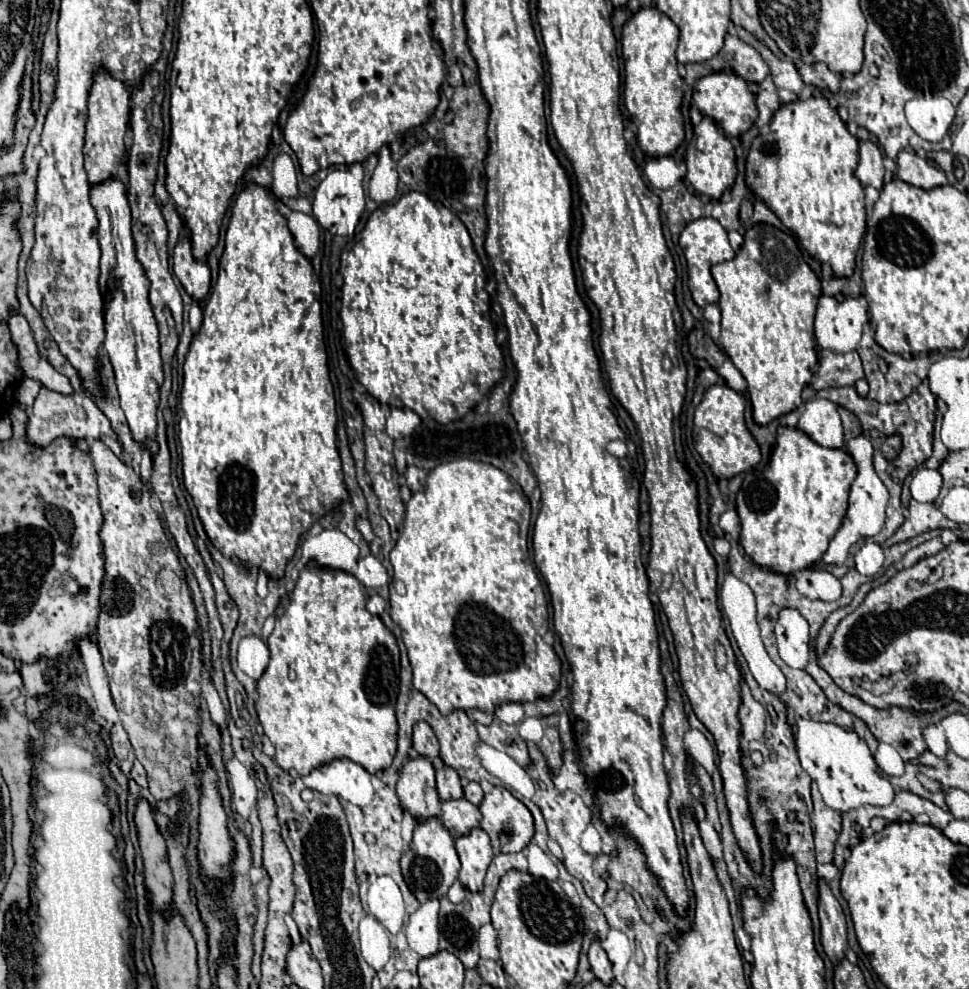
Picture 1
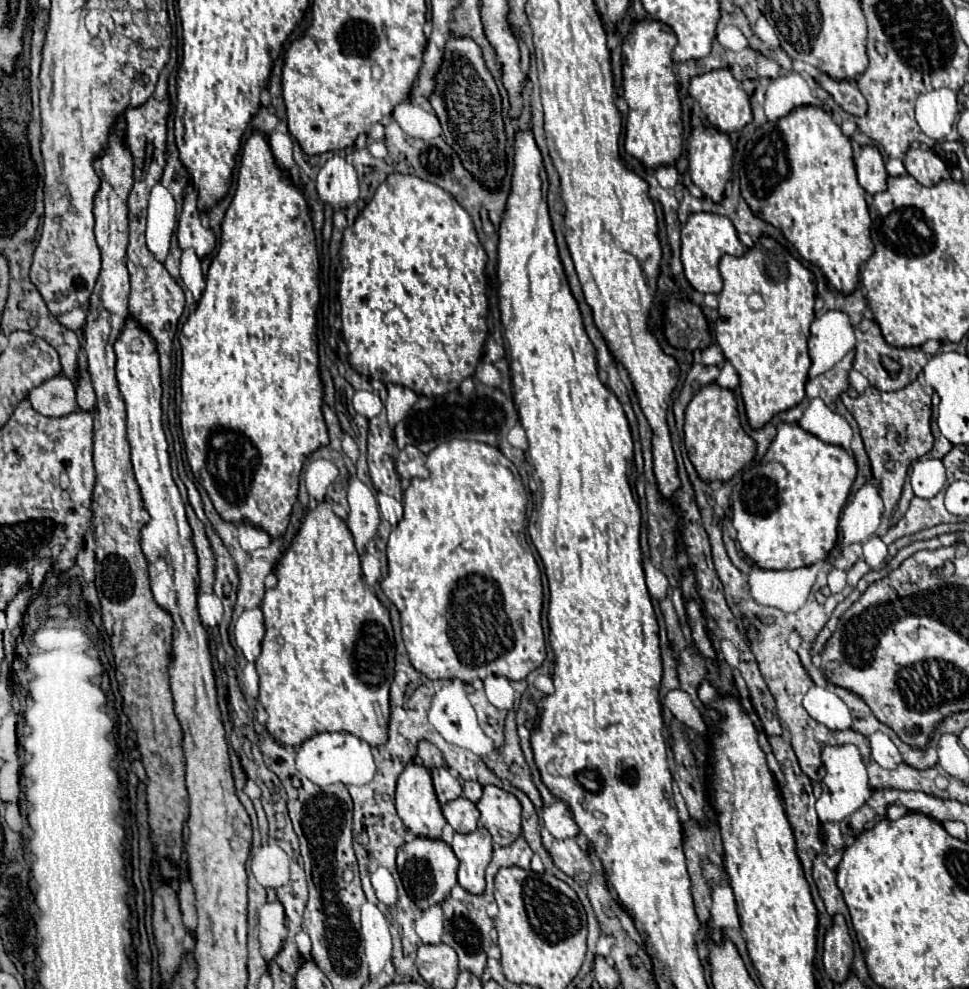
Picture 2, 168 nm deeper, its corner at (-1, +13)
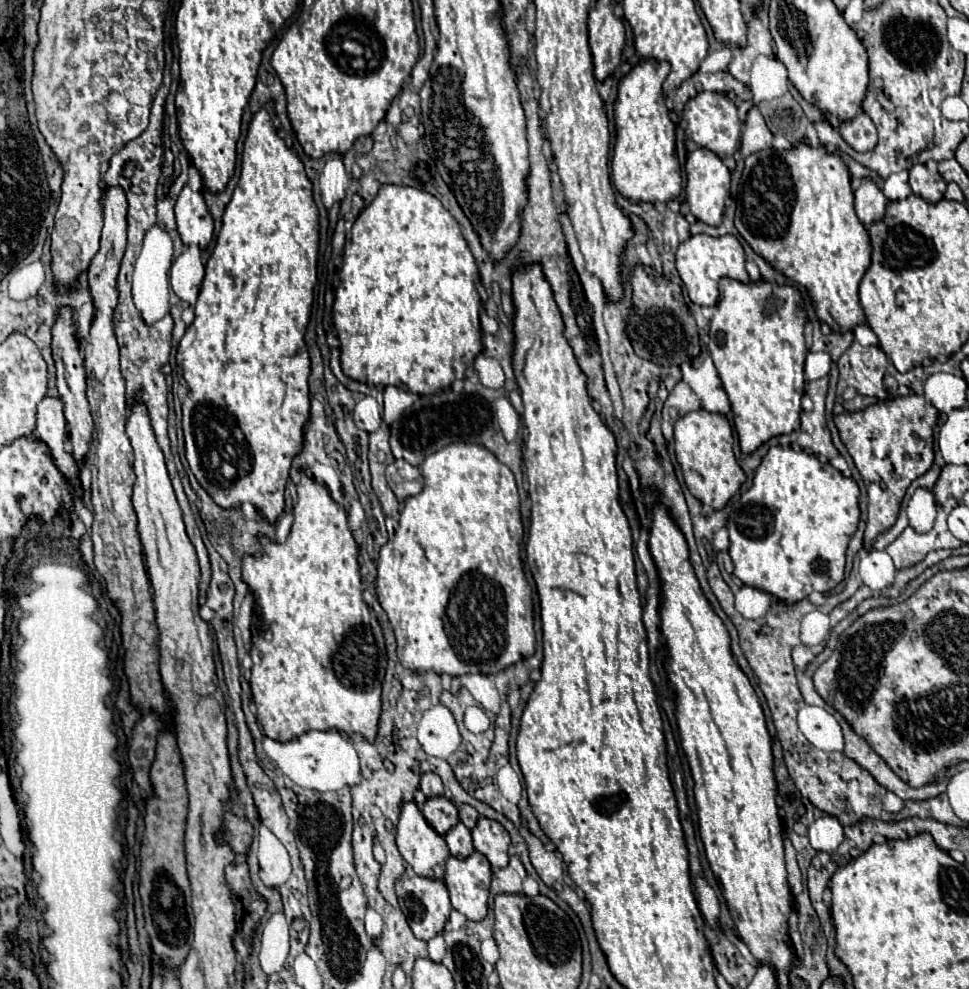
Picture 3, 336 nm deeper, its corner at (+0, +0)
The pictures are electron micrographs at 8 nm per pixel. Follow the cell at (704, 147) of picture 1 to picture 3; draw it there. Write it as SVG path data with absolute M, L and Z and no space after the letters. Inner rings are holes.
M696 148L687 157L685 171L686 202L690 206L690 212L706 224L712 222L710 226L720 226L722 212L724 212L724 200L728 198L728 192L730 192L730 170L724 166L724 162L712 150Z

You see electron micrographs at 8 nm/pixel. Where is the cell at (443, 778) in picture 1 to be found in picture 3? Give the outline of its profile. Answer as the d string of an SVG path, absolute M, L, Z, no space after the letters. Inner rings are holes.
M432 796L422 808L424 818L438 834L446 834L458 822L458 808L446 796Z

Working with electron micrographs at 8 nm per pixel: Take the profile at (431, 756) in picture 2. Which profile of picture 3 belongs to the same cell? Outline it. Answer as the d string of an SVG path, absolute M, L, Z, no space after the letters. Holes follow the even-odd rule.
M424 772L420 776L420 790L426 794L426 796L442 796L444 794L444 784L440 780L438 774L434 772Z

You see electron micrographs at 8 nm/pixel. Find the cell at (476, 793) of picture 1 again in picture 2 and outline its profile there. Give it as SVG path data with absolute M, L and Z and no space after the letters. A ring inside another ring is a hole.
M465 781L465 783L463 783L463 795L465 795L469 801L477 803L477 801L481 799L481 795L483 795L483 787L481 787L479 783L475 783L475 781Z

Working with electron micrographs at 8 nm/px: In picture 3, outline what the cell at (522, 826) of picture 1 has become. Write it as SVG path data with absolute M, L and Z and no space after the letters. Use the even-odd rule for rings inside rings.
M480 816L478 824L472 830L472 840L474 840L474 848L482 852L494 868L508 866L508 858L510 858L508 848L512 840L500 822Z

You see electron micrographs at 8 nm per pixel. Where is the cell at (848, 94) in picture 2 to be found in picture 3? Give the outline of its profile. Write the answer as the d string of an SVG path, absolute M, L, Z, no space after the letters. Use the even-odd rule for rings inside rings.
M858 112L854 118L850 120L842 120L838 126L842 138L856 150L856 152L866 152L872 150L878 142L878 134L876 134L876 126L870 120L870 116L866 112Z

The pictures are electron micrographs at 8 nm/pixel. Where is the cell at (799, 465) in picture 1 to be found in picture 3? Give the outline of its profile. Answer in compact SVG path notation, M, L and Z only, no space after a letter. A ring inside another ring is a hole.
M774 446L768 450L762 464L756 470L754 484L748 488L728 516L730 532L730 556L736 566L734 574L748 586L760 588L794 604L812 592L828 592L844 578L844 556L850 536L856 532L860 518L858 510L858 484L832 468L828 462L820 462L814 454L796 452L792 448Z

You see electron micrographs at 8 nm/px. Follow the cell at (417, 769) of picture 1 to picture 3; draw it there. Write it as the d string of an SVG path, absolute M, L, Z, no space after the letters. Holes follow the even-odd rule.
M404 802L402 804L402 812L400 812L400 822L398 822L398 832L396 832L396 844L398 850L402 854L402 858L406 860L406 864L410 866L410 870L414 874L420 876L428 876L428 878L442 878L444 874L444 864L450 858L450 850L446 846L444 836L440 836L424 818L422 810L418 808L418 804L412 802Z

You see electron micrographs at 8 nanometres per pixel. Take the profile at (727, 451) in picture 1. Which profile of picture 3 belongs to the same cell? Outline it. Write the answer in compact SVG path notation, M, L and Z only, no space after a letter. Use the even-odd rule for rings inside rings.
M704 408L694 410L674 424L676 458L682 466L684 480L692 496L712 508L722 508L746 482L746 474L734 458L734 436L726 416L708 412Z

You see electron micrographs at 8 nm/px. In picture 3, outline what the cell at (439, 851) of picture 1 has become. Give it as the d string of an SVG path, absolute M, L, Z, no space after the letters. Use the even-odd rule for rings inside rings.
M404 874L398 882L396 882L396 894L398 894L398 902L400 908L414 932L416 938L420 940L428 940L432 938L432 934L440 934L444 928L444 922L450 916L452 904L450 904L450 892L448 886L442 880L436 878L426 878L426 876L414 876L414 874Z

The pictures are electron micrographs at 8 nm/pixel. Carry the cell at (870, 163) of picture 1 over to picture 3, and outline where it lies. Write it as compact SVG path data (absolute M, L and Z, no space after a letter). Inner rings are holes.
M862 178L860 186L854 190L854 198L856 198L856 214L864 226L870 226L872 222L884 218L888 200L872 178Z

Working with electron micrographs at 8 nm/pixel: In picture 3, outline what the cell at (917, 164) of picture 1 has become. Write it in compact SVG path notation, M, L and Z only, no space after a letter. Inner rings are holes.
M916 164L910 168L910 186L912 192L922 196L928 202L938 202L944 198L946 182L938 174L932 174L924 164Z

